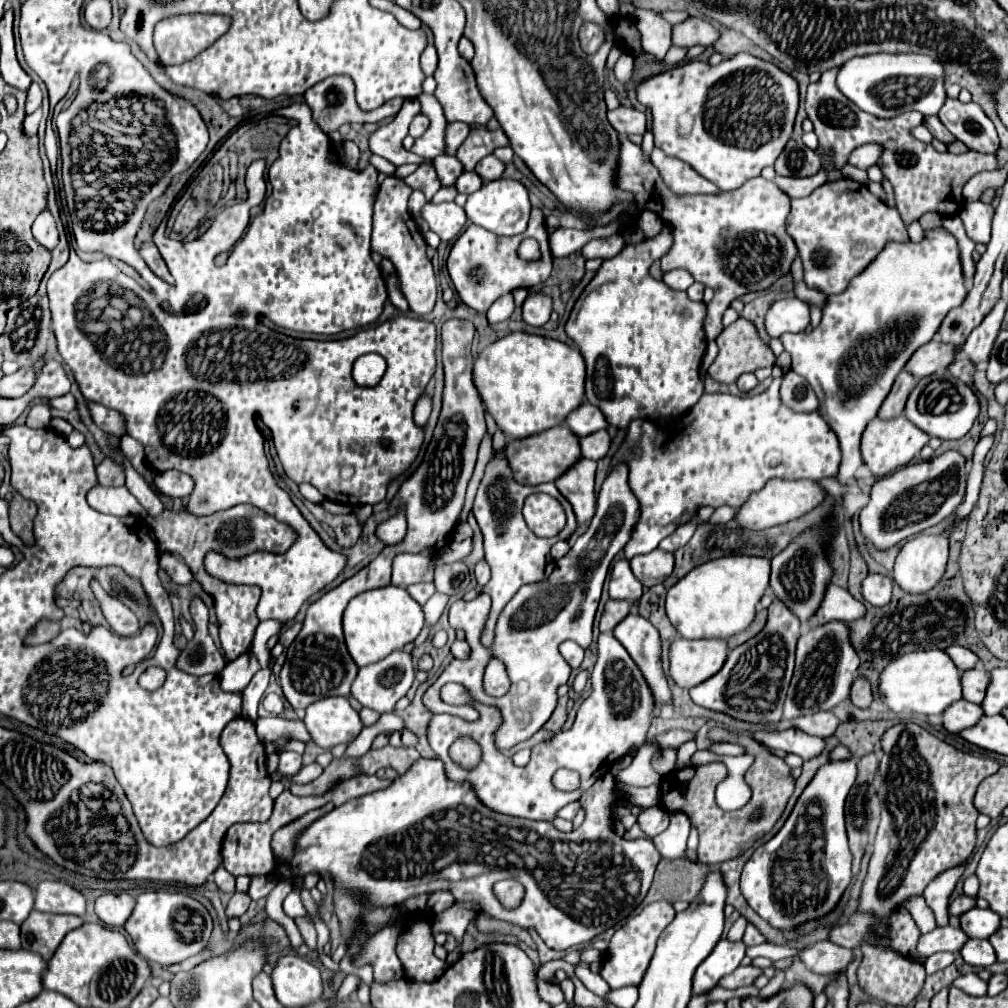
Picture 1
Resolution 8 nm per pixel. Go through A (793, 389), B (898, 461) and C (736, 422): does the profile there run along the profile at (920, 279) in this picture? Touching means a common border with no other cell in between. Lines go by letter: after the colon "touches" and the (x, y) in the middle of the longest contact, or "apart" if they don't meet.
A: touches (809, 384)
B: touches (860, 442)
C: touches (835, 436)

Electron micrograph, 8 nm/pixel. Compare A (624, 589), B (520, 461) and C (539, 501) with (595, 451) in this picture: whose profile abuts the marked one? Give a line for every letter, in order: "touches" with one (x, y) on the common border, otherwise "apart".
A: apart
B: touches (580, 448)
C: apart

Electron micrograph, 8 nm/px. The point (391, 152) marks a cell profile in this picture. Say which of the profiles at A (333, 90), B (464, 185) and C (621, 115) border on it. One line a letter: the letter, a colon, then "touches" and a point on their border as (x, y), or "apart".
A: touches (399, 109)
B: apart
C: apart

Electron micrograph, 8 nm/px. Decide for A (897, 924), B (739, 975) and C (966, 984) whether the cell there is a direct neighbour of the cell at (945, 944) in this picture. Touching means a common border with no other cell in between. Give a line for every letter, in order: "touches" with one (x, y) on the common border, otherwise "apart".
A: touches (916, 947)
B: apart
C: apart

